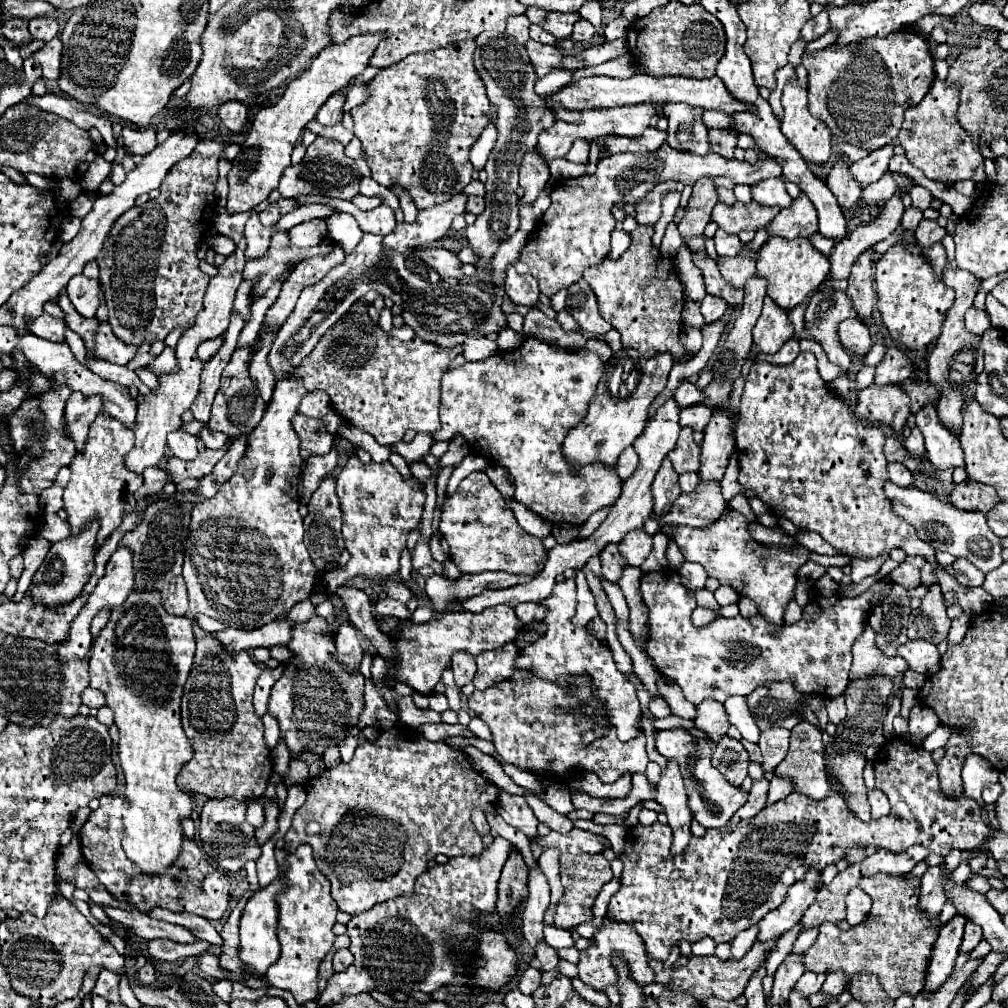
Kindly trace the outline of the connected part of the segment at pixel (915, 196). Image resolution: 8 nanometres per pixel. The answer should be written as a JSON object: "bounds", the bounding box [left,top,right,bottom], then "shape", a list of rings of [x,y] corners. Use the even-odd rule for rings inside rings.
{"bounds":[909,185,933,211],"shape":[[[921,185],[911,187],[909,195],[911,195],[911,199],[913,199],[913,205],[919,207],[919,209],[923,209],[923,211],[929,209],[929,205],[931,205],[931,201],[933,201],[933,195],[931,195],[925,187],[921,187]]]}

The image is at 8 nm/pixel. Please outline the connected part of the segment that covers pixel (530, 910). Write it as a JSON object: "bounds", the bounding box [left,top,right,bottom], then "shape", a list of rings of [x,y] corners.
{"bounds":[521,867,549,947],"shape":[[[537,867],[529,869],[529,879],[527,879],[527,889],[529,895],[523,905],[523,915],[521,915],[521,929],[531,947],[535,947],[543,939],[543,915],[549,907],[549,883],[543,875],[543,871]]]}

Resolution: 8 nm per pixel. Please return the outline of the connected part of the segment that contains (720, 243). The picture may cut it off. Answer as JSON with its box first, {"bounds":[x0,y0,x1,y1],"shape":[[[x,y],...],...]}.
{"bounds":[715,229,743,257],"shape":[[[719,229],[717,235],[715,235],[715,247],[717,247],[717,253],[721,257],[737,257],[743,243],[739,241],[737,235],[729,235],[723,229]]]}

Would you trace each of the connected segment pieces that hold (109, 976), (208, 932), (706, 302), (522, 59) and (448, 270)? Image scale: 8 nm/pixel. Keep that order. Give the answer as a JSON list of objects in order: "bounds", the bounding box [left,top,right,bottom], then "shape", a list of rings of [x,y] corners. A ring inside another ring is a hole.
[{"bounds":[92,969,121,1004],"shape":[[[103,969],[96,980],[92,990],[92,996],[97,995],[109,1003],[120,1004],[121,999],[118,990],[119,974]]]},{"bounds":[149,909,221,947],"shape":[[[153,909],[149,915],[151,915],[153,919],[161,919],[161,921],[173,923],[173,925],[181,925],[181,927],[185,927],[187,931],[191,931],[197,939],[221,947],[221,935],[219,935],[219,933],[215,931],[215,927],[213,927],[207,919],[203,919],[203,917],[197,917],[197,915],[191,915],[191,913],[171,913],[171,911],[167,911],[167,909]]]},{"bounds":[701,295,727,323],"shape":[[[707,295],[701,301],[701,315],[703,315],[703,319],[707,323],[713,323],[713,321],[721,319],[723,313],[725,313],[725,309],[727,309],[727,301],[723,301],[723,299],[715,297],[715,295]]]},{"bounds":[467,31,553,265],"shape":[[[483,31],[477,39],[475,49],[475,67],[479,77],[485,83],[489,101],[497,107],[497,143],[489,155],[485,165],[487,171],[487,193],[485,193],[485,211],[477,215],[477,221],[467,227],[467,239],[471,249],[479,255],[479,265],[489,265],[499,243],[511,237],[519,227],[517,203],[519,197],[515,189],[519,187],[519,163],[527,149],[537,145],[537,137],[541,131],[553,125],[553,113],[545,109],[543,99],[533,91],[535,71],[527,57],[527,49],[517,43],[513,37],[495,31]]]},{"bounds":[417,249,463,279],"shape":[[[417,249],[417,257],[429,263],[433,269],[437,269],[437,273],[443,277],[463,279],[461,259],[447,249]]]}]

